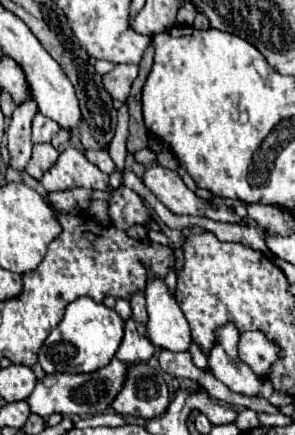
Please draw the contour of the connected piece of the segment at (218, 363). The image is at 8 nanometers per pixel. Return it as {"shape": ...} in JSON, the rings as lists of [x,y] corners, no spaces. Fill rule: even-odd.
{"shape":[[[223,326],[217,334],[217,346],[209,354],[211,374],[221,380],[231,392],[245,396],[261,396],[269,398],[273,394],[273,386],[269,382],[259,380],[253,370],[239,358],[237,350],[239,334],[235,326]]]}

